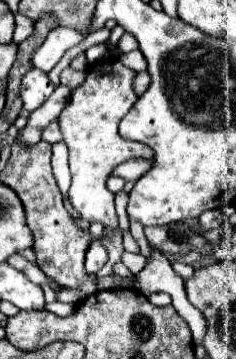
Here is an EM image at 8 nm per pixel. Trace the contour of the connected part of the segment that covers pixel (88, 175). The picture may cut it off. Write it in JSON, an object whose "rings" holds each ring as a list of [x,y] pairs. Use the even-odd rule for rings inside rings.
{"rings":[[[113,61],[111,71],[105,75],[89,73],[85,83],[71,91],[71,99],[67,101],[67,107],[61,111],[59,117],[63,139],[69,145],[69,165],[73,177],[69,187],[69,203],[83,219],[87,219],[89,223],[97,221],[105,227],[105,231],[111,233],[123,233],[123,229],[119,225],[119,217],[115,211],[113,193],[107,191],[105,181],[119,163],[131,159],[147,159],[147,161],[155,159],[155,151],[151,147],[135,141],[133,143],[125,141],[117,133],[121,119],[137,101],[137,95],[131,87],[133,79],[135,71],[127,69],[119,61]]]}

